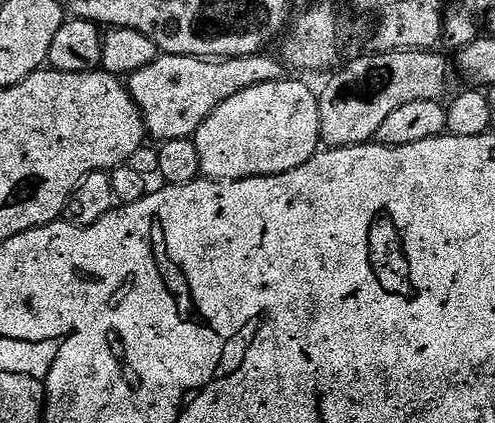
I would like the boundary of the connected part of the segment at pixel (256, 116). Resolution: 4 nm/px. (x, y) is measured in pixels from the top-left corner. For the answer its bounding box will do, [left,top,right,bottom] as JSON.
[196,82,321,180]

